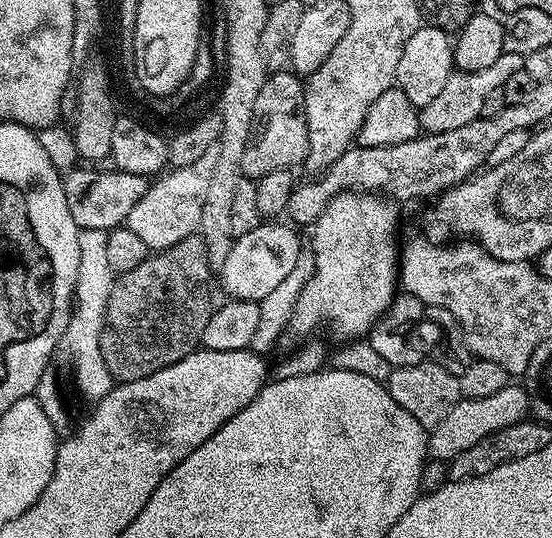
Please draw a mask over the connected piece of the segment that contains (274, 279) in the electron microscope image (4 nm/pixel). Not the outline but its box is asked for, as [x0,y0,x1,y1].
[217,220,303,303]

